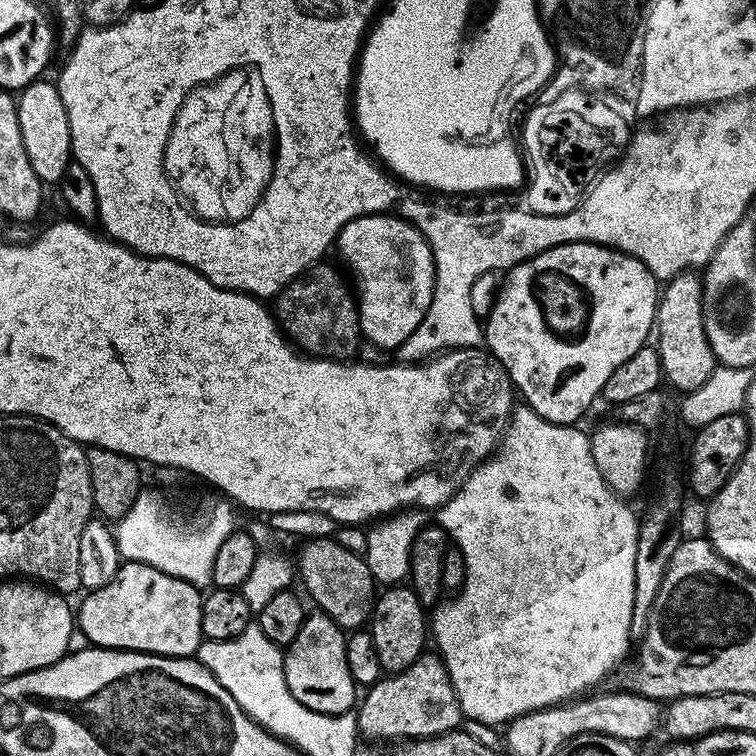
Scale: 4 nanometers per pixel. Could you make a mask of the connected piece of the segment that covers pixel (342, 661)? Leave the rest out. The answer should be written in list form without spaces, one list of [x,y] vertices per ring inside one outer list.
[[[312,610],[305,615],[298,638],[286,645],[284,673],[290,694],[294,694],[302,706],[318,710],[318,714],[337,716],[357,707],[358,685],[350,674],[350,666],[346,666],[345,629],[334,623],[325,612]]]

